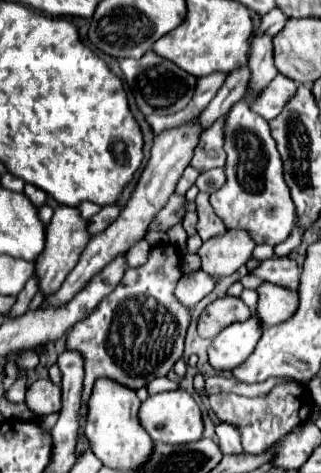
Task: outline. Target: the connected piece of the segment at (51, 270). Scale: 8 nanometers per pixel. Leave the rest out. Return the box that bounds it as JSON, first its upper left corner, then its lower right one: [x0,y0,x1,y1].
[36,205,92,295]

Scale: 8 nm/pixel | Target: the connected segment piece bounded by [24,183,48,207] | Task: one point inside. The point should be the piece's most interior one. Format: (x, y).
(33, 193)

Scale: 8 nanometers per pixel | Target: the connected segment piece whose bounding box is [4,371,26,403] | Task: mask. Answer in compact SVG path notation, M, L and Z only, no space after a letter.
M20 373L20 379L16 383L12 383L12 387L6 391L6 399L10 399L10 403L20 403L24 401L24 391L26 391L26 373Z

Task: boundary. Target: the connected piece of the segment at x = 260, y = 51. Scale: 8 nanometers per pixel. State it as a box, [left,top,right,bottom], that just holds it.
[250,33,278,91]

